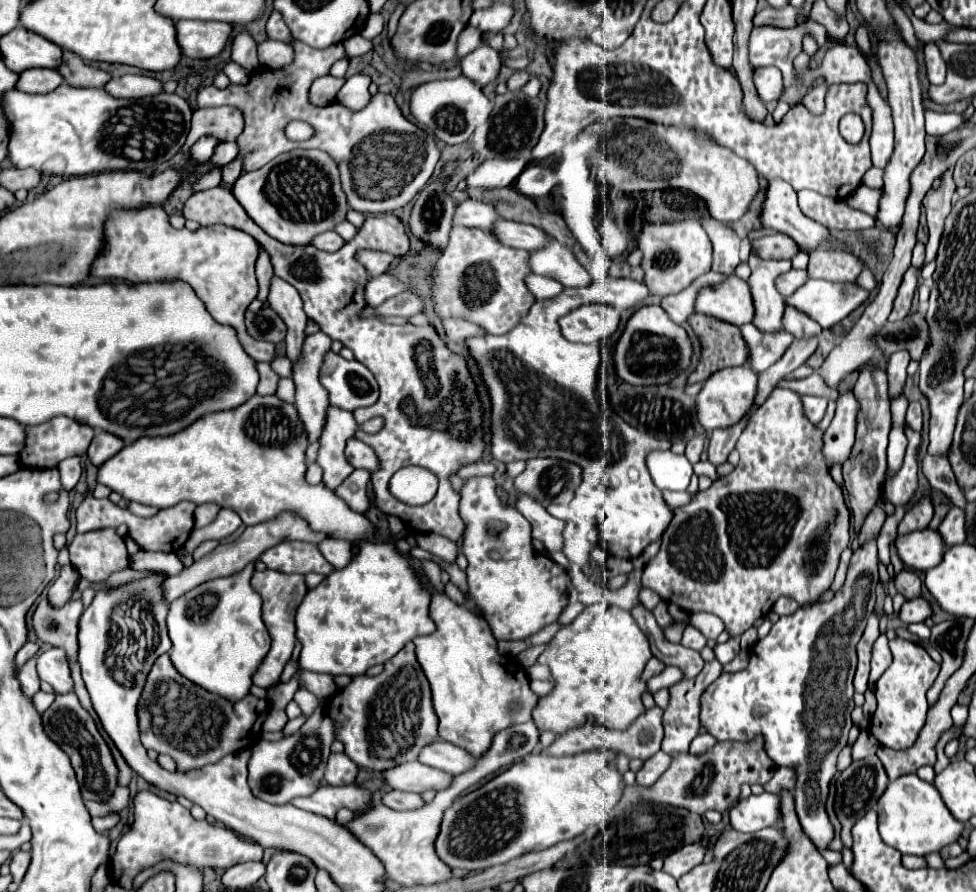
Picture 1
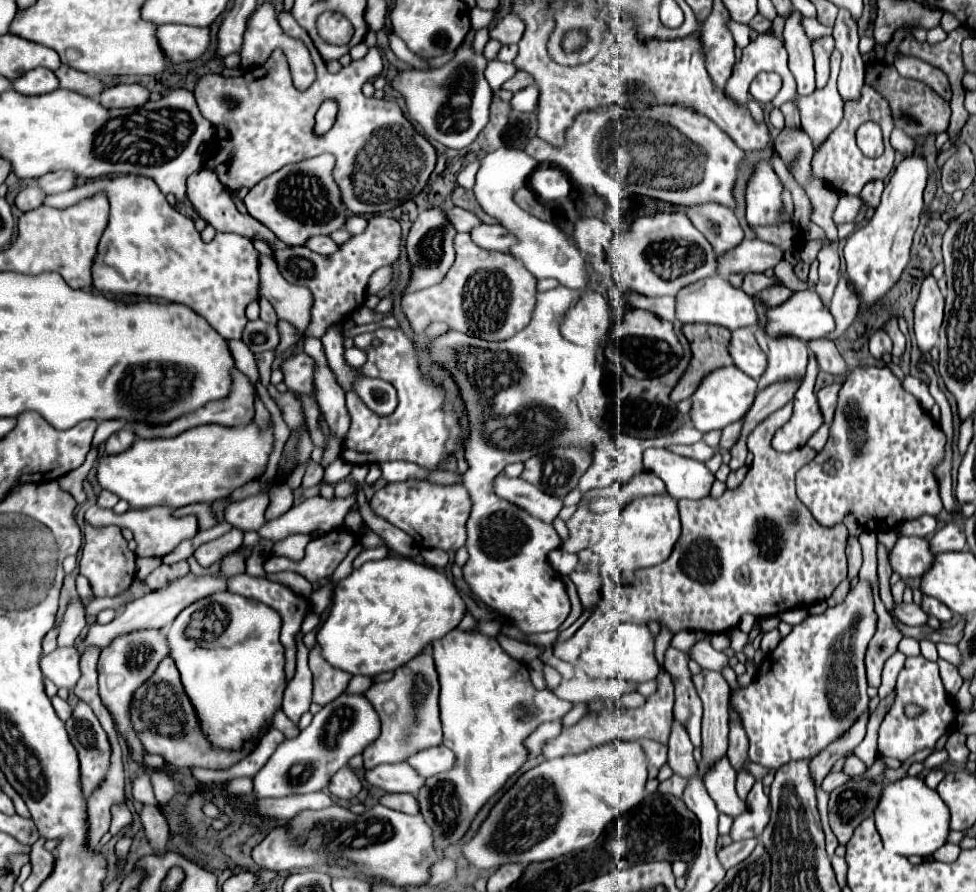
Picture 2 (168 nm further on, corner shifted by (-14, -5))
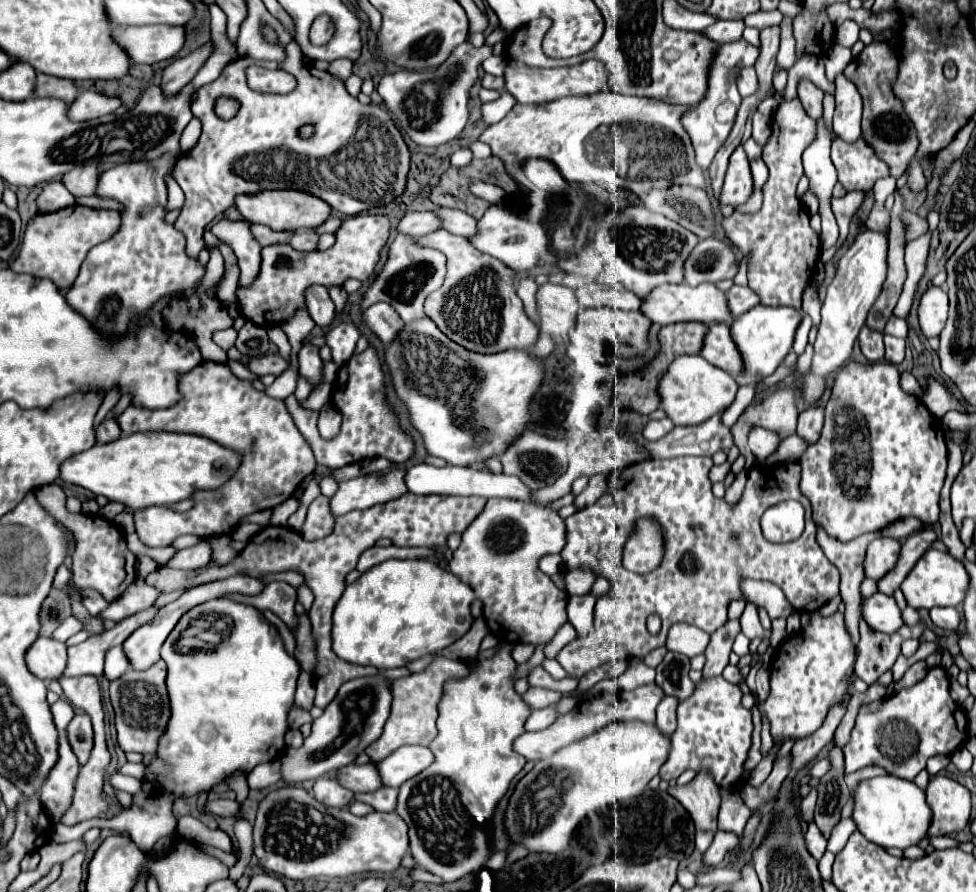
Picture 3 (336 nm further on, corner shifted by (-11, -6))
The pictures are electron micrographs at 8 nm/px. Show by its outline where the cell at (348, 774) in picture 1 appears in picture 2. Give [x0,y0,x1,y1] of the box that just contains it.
[328,765,362,799]

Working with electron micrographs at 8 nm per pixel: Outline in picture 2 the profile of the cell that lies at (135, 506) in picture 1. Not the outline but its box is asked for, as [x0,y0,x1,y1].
[173,503,218,530]

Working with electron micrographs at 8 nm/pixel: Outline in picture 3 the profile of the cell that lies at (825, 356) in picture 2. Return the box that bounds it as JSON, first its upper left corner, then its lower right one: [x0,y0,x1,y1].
[799,362,947,542]

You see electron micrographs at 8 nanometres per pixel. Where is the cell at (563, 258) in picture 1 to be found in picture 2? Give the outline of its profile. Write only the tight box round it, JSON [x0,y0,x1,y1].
[474,147,590,289]

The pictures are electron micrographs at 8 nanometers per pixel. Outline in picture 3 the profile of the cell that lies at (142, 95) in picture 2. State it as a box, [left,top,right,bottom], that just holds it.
[67,92,121,122]

